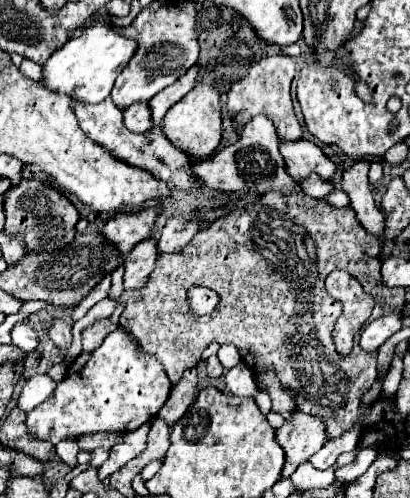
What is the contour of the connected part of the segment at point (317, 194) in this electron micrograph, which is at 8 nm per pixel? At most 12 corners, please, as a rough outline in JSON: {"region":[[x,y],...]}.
{"region":[[317,174],[299,184],[301,192],[323,200],[333,192],[333,182]]}

